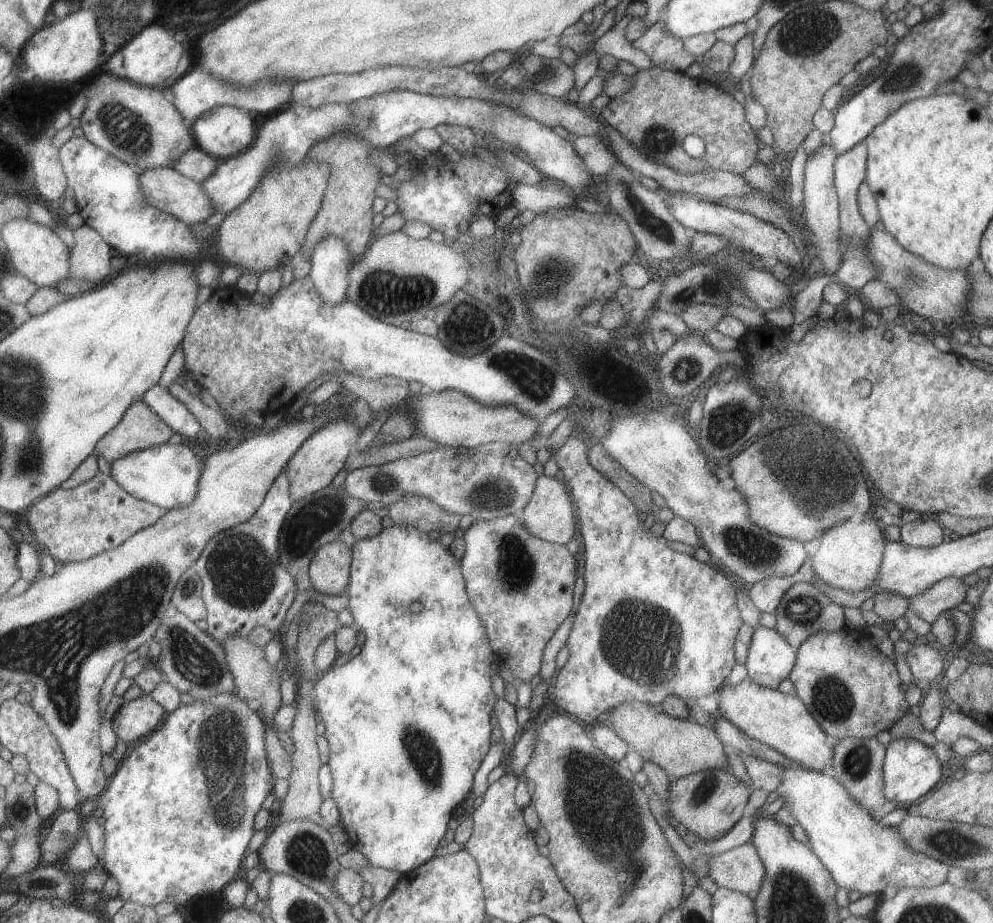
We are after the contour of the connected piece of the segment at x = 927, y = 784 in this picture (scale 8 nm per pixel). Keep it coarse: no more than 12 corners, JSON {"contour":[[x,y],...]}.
{"contour":[[891,739],[882,762],[887,800],[909,806],[941,778],[932,747]]}

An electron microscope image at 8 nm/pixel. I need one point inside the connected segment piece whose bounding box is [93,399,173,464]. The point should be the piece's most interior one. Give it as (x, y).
(139, 428)

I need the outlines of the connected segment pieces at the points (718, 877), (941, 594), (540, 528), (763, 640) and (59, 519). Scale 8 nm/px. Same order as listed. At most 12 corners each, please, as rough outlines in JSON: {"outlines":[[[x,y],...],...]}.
{"outlines":[[[750,840],[710,855],[717,887],[755,897],[764,868]],[[960,577],[942,578],[908,608],[931,625],[965,600]],[[537,476],[518,514],[532,535],[566,545],[577,532],[563,480]],[[774,628],[752,630],[744,666],[753,682],[775,689],[796,649]],[[98,472],[26,510],[58,565],[117,548],[164,510]]]}

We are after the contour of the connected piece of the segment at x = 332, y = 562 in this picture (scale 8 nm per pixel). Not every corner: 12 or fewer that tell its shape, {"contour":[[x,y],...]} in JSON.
{"contour":[[335,540],[308,564],[319,594],[348,587],[352,550]]}

